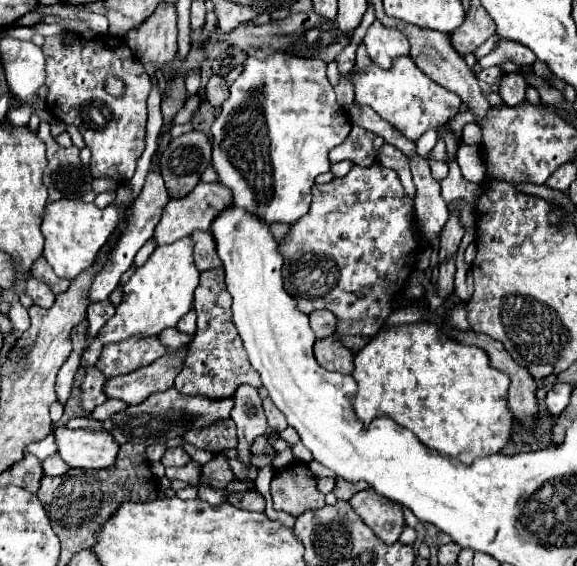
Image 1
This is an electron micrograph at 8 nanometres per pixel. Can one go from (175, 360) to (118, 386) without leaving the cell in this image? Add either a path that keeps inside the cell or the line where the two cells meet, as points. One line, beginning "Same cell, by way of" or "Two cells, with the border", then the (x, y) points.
Same cell, by way of (145, 370)

